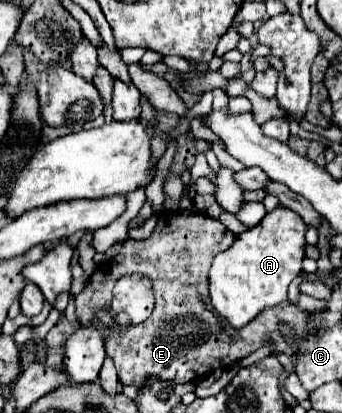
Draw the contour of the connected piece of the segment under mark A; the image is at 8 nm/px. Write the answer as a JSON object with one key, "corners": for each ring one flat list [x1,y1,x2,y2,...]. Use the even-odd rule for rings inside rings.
{"corners":[[278,207,268,213,256,227,238,235,234,245,218,253,210,267,210,299,216,313,240,329,250,323,262,309,280,305,288,297,288,285,302,271,306,247,306,223,298,213]]}

